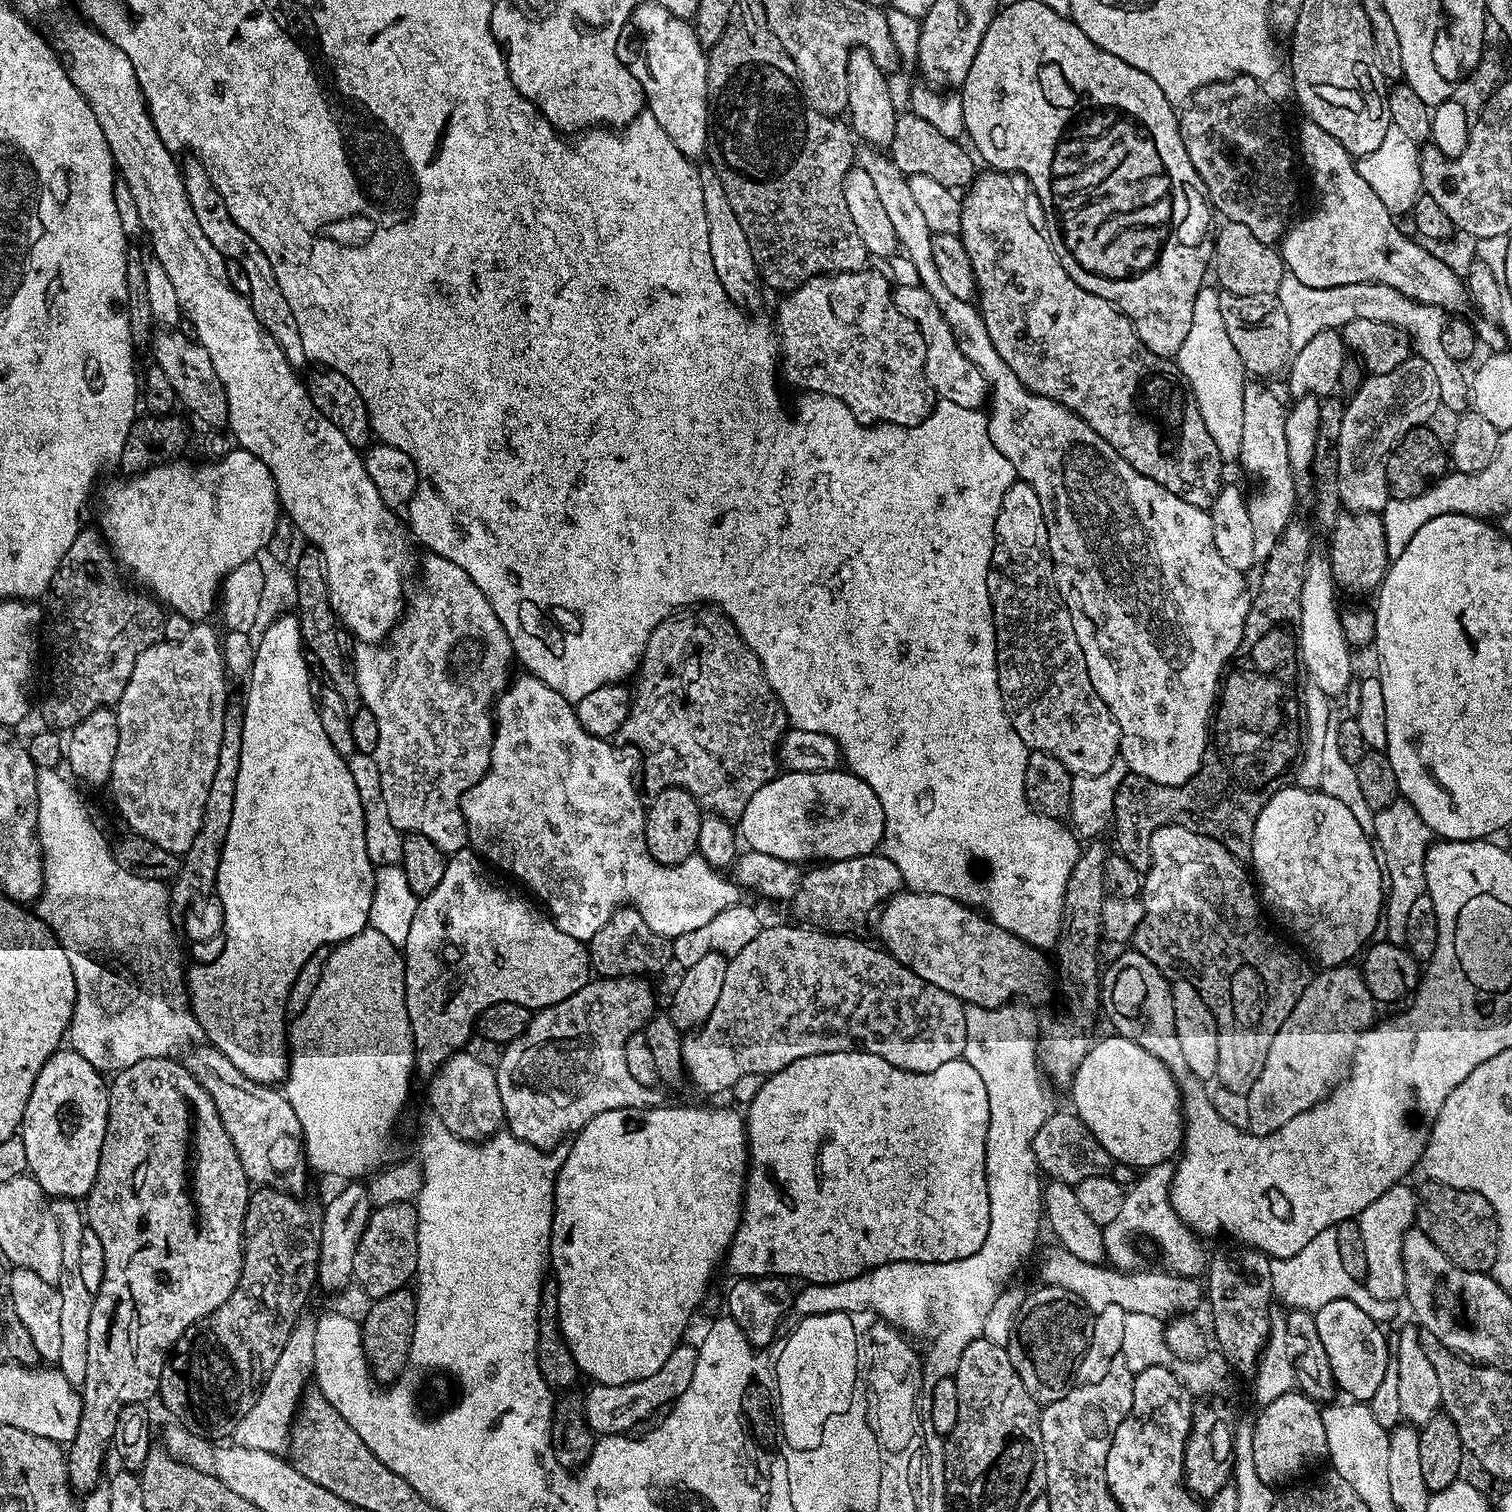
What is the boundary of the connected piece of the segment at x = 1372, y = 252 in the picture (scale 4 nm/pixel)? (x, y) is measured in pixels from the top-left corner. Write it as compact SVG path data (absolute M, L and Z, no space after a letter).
M1304 122L1300 128L1298 152L1304 155L1304 164L1312 175L1320 208L1314 209L1301 224L1296 222L1289 227L1278 251L1285 269L1298 278L1302 286L1385 284L1406 298L1443 308L1448 314L1459 313L1456 311L1469 303L1461 273L1456 273L1434 253L1427 252L1423 243L1398 230L1392 213L1382 206L1378 194L1370 190L1366 178L1358 174L1356 160L1340 145L1338 138L1330 138L1322 126Z

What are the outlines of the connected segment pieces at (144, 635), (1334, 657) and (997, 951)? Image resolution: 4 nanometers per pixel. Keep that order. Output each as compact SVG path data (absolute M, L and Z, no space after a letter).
M81 527L78 538L74 538L70 550L66 550L66 558L62 558L46 593L46 620L52 623L48 640L52 643L52 652L56 657L52 660L52 681L48 684L44 712L52 723L49 725L56 730L71 730L84 718L94 714L94 710L114 706L122 698L122 690L126 690L130 674L134 674L134 662L138 662L138 654L164 640L166 612L155 599L136 590L129 596L122 596L114 586L92 586L88 572L84 570L86 560L94 560L100 552L109 548L103 535L95 527L92 528Z
M1316 554L1308 562L1302 582L1302 630L1300 631L1299 659L1306 662L1310 682L1318 686L1329 698L1343 697L1348 685L1353 683L1352 653L1340 622L1341 609L1336 608L1338 589L1332 577L1332 567L1327 555Z
M901 890L896 893L894 896L888 897L886 903L879 909L878 915L880 915L880 921L876 924L876 932L878 935L880 935L879 943L882 945L885 952L889 952L891 956L895 960L901 963L902 968L909 968L914 974L918 974L918 978L922 978L926 982L930 982L930 986L938 986L938 990L946 990L946 994L954 994L954 998L958 998L961 1000L965 1005L969 1004L977 1004L979 1008L999 1008L1001 1004L1007 1004L1009 1002L1015 1001L1017 998L1023 998L1025 1001L1033 1002L1032 1000L1044 1000L1048 996L1048 991L1053 991L1054 988L1054 968L1053 965L1050 963L1049 957L1048 960L1046 957L1043 956L1042 953L1039 952L1038 949L1035 948L1032 944L1027 944L1026 941L1024 941L1024 938L1021 938L1020 936L1015 936L1014 934L1010 934L1006 930L1002 930L999 928L998 925L992 923L991 920L988 919L987 916L981 914L979 911L973 910L969 905L960 903L959 900L955 900L954 898L946 898L942 894L930 894L929 896L925 892L914 892L911 890Z

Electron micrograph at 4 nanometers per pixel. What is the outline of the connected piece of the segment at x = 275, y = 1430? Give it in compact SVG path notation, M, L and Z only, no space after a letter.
M315 1319L297 1320L294 1330L290 1330L290 1338L286 1338L286 1346L282 1346L282 1354L278 1354L278 1362L267 1369L268 1377L265 1380L263 1377L256 1393L256 1401L250 1406L246 1418L242 1418L242 1422L238 1422L233 1430L231 1443L250 1450L266 1450L277 1454L289 1447L292 1421L296 1418L301 1399L314 1376L315 1330Z

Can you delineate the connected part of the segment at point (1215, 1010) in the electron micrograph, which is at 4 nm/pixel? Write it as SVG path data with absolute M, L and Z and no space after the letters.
M1171 824L1152 835L1149 854L1152 861L1142 876L1144 913L1134 937L1135 951L1150 958L1165 973L1180 972L1176 974L1190 981L1194 990L1202 994L1218 1026L1220 1057L1216 1080L1219 1087L1247 1094L1250 1086L1258 1082L1262 1066L1266 1066L1266 1054L1270 1054L1274 1034L1290 1018L1290 1010L1294 1010L1298 998L1302 998L1302 990L1306 990L1309 961L1295 947L1287 948L1264 925L1257 889L1249 873L1248 876L1244 873L1245 865L1234 859L1226 846L1214 838Z

